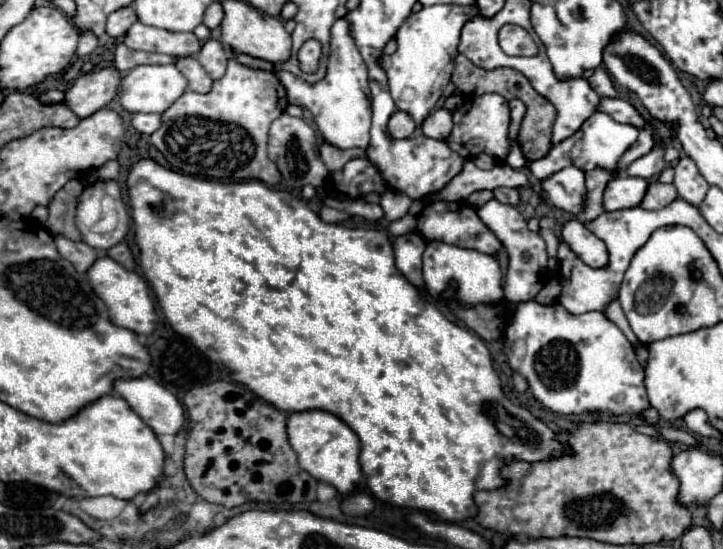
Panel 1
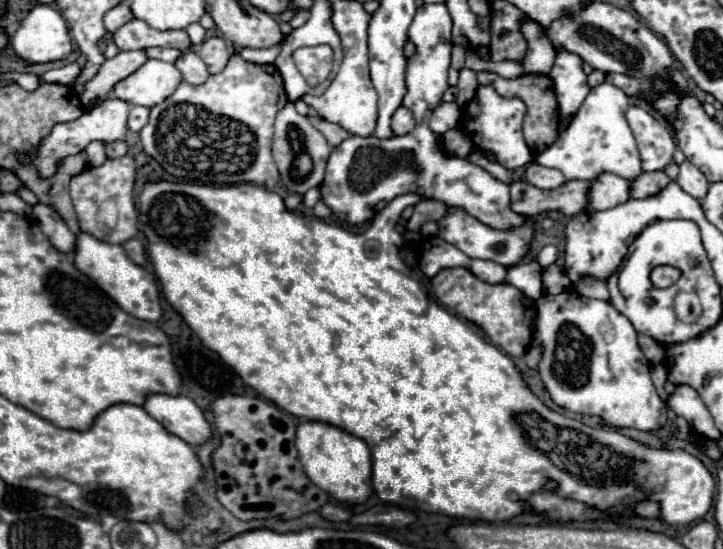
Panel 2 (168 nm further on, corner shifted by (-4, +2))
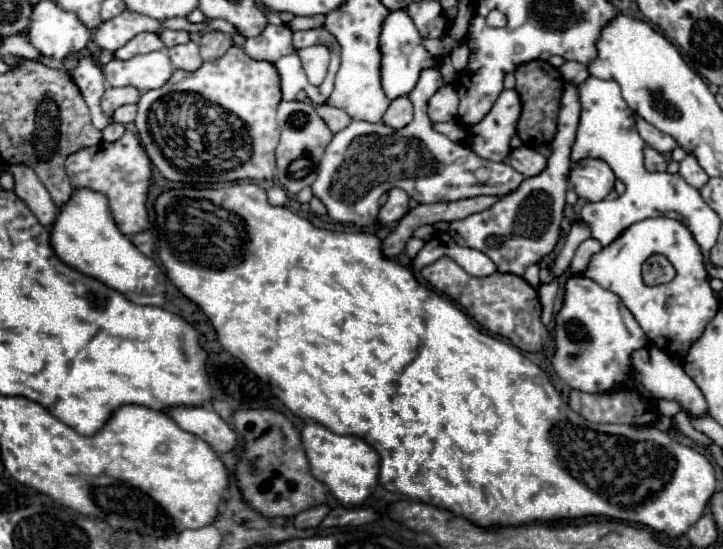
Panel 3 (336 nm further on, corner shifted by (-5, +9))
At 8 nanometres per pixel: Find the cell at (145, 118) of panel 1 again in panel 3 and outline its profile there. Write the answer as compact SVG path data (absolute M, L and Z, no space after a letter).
M123 105L115 111L113 119L127 125L127 123L133 123L135 121L135 113L137 113L137 105Z

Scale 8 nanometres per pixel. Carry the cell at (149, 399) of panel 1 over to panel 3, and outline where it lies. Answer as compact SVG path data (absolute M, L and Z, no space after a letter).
M177 405L167 407L165 415L169 415L183 431L201 437L217 453L231 451L237 445L235 431L211 409Z

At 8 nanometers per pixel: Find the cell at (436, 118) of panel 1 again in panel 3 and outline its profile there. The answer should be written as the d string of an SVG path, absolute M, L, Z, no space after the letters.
M443 85L429 99L429 119L433 123L453 121L453 119L457 119L457 107L459 107L459 97L455 93L455 87L453 85Z

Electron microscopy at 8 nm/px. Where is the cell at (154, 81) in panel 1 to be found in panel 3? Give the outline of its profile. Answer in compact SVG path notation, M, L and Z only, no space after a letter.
M151 51L145 55L135 55L129 61L113 59L103 67L103 73L109 87L131 85L145 93L147 89L163 87L173 73L173 65L165 51Z

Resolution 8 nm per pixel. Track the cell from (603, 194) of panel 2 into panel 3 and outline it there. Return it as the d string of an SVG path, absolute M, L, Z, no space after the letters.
M583 159L571 165L569 179L573 189L585 201L601 201L605 199L615 187L615 173L611 167L601 159Z

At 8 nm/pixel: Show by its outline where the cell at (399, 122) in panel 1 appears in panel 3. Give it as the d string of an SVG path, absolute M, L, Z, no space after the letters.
M397 97L395 101L391 101L389 109L383 115L385 125L393 127L393 129L403 129L405 125L409 125L413 119L413 105L407 97Z

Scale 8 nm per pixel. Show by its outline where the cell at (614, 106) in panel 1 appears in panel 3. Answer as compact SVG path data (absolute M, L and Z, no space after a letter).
M635 115L635 125L637 125L639 135L643 137L643 141L645 141L651 149L655 149L655 151L659 151L659 153L671 153L671 151L677 147L677 141L675 141L673 137L665 135L663 131L655 129L651 123L643 121L643 117Z

